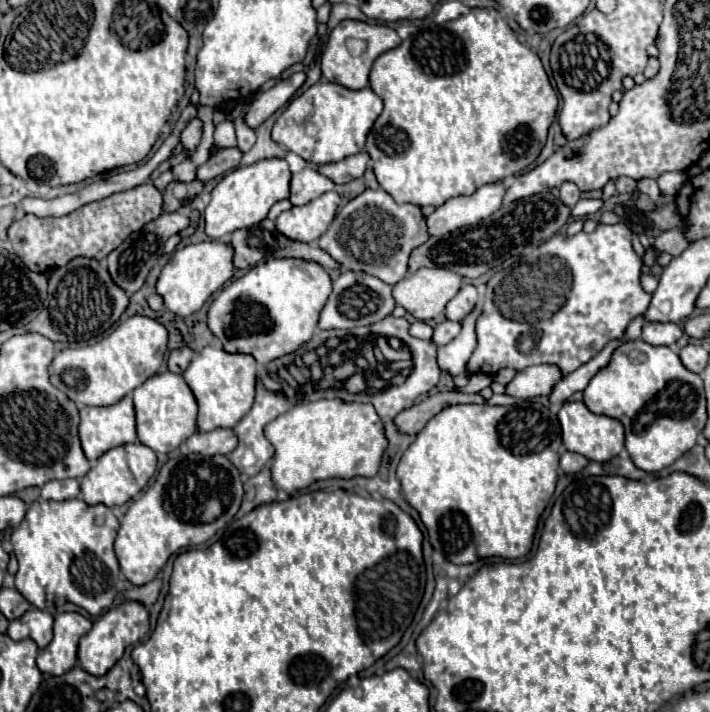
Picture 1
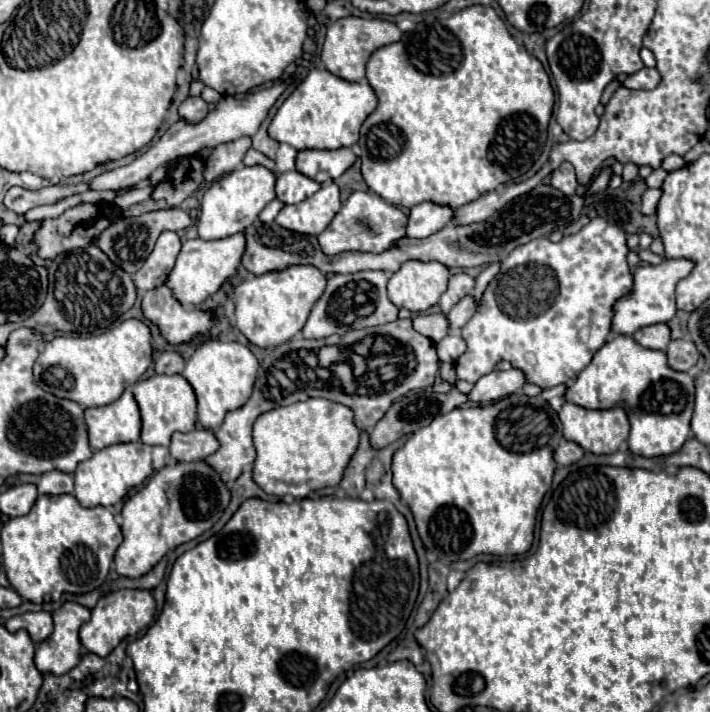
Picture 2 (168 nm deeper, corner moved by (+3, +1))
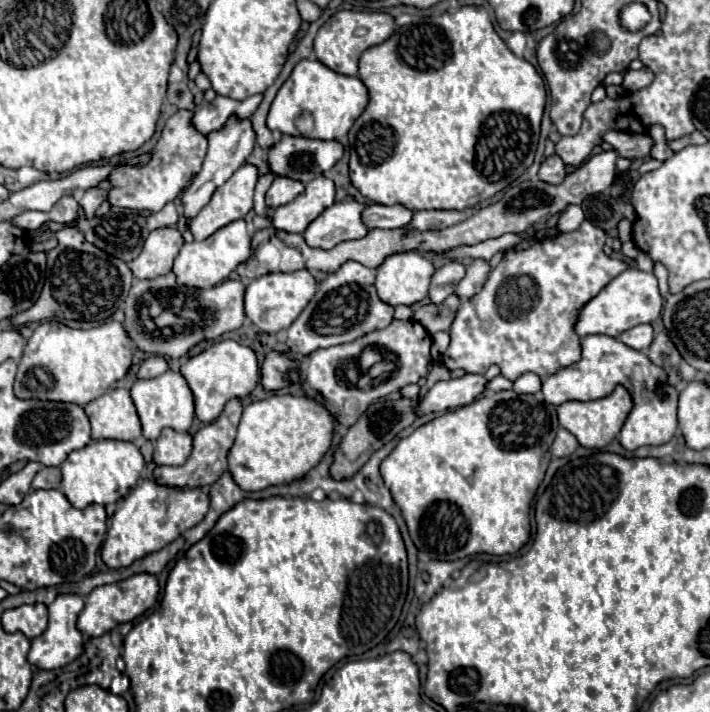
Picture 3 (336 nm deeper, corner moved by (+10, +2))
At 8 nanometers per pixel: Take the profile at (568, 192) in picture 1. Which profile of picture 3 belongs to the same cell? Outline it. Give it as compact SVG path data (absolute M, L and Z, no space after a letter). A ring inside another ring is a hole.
M557 154L545 158L545 162L539 168L539 178L547 184L561 184L565 180L565 176L567 176L565 164Z

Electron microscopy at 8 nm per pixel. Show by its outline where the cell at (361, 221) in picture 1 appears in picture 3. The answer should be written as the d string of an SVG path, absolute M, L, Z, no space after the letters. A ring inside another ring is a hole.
M353 198L335 202L321 216L317 216L305 230L305 240L311 248L329 250L345 240L359 240L369 234L369 228L363 224L361 214L365 204L359 204Z

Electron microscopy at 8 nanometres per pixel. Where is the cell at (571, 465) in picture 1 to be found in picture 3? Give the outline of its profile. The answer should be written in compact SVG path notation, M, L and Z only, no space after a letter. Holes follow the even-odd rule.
M561 428L557 432L557 438L555 438L553 446L551 446L551 454L557 456L557 458L563 458L563 456L573 454L577 450L577 446L579 446L577 438L573 434L569 434L565 428Z

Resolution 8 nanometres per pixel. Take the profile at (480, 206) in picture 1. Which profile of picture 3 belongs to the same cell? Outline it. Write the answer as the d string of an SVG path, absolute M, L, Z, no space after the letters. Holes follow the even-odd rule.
M371 204L365 208L363 212L363 222L369 228L405 228L411 218L413 218L413 210L403 206L403 204L395 204L395 206L383 206L383 204Z

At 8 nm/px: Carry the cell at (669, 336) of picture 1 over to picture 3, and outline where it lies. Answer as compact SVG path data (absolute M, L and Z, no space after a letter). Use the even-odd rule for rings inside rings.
M639 324L639 326L635 326L629 332L623 332L619 336L619 340L623 344L627 344L627 346L639 350L639 352L647 352L651 342L653 342L653 338L655 338L655 334L653 334L651 324Z

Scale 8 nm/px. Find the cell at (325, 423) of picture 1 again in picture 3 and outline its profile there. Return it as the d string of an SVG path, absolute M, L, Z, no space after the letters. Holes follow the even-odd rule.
M271 394L265 400L251 402L241 416L237 438L233 448L229 450L229 470L233 472L233 478L237 484L247 492L265 490L269 486L281 486L291 484L295 480L303 480L305 474L315 468L321 458L327 454L333 442L333 416L327 412L327 408L307 396L291 396L291 394Z

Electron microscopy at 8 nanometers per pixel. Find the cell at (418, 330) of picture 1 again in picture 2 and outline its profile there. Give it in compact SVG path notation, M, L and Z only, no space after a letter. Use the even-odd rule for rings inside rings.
M432 313L432 315L418 315L414 317L414 329L426 337L430 337L434 343L438 343L442 337L448 335L450 325L444 313Z

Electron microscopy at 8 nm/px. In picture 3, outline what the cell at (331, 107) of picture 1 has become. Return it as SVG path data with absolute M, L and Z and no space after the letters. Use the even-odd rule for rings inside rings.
M301 60L277 92L267 116L267 128L287 136L341 140L361 116L367 102L367 88L357 76L341 76L325 68L319 60Z

